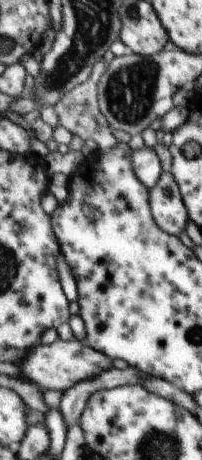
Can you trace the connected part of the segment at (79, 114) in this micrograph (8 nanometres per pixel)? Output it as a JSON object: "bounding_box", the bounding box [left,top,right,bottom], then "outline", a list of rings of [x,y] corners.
{"bounding_box":[53,59,117,153],"outline":[[[102,59],[101,61],[96,61],[95,69],[93,69],[84,83],[71,89],[69,93],[60,96],[59,101],[53,107],[58,117],[58,125],[63,126],[69,133],[77,135],[83,141],[86,139],[94,141],[97,153],[108,152],[117,143],[115,137],[111,134],[112,128],[99,111],[96,100],[96,87],[105,68],[106,65],[102,62]]]}

